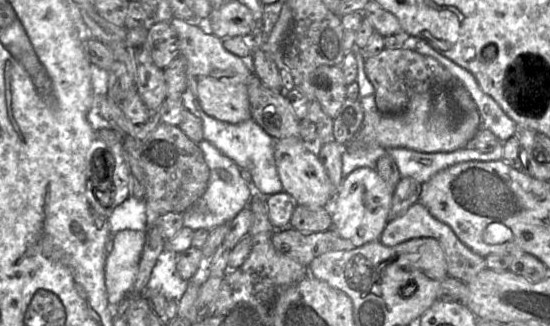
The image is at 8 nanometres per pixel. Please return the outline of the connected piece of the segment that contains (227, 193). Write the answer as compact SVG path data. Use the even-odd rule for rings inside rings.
M206 140L197 144L201 148L205 162L210 169L210 177L204 195L183 213L183 227L189 227L193 231L198 229L210 231L222 224L228 224L243 208L249 207L249 202L255 191L251 184L243 180L240 168L234 161ZM219 172L221 172L221 175Z

